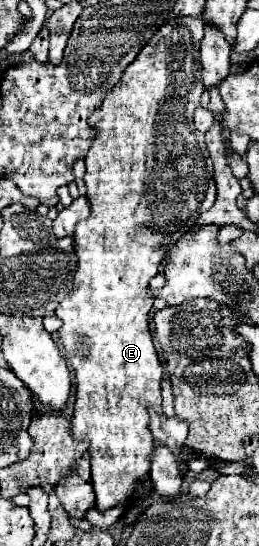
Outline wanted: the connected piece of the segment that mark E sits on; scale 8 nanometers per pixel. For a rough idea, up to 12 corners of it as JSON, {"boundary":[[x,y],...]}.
{"boundary":[[202,18],[90,116],[56,308],[96,508],[150,498],[162,250],[216,200]]}

